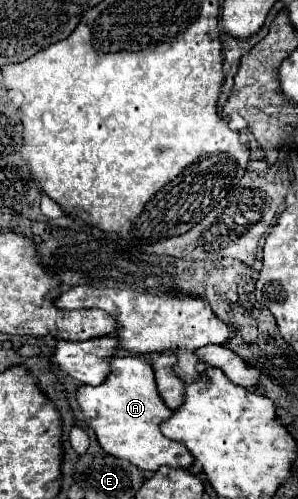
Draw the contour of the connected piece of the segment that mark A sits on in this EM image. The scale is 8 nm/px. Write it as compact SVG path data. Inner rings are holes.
M113 357L111 373L105 383L97 387L83 385L77 391L77 401L81 405L83 415L87 417L87 425L95 431L99 445L105 453L117 455L119 459L127 459L143 471L157 471L163 465L193 465L195 459L187 451L187 447L167 439L159 429L159 425L171 417L171 409L165 407L157 391L153 367L143 357Z

